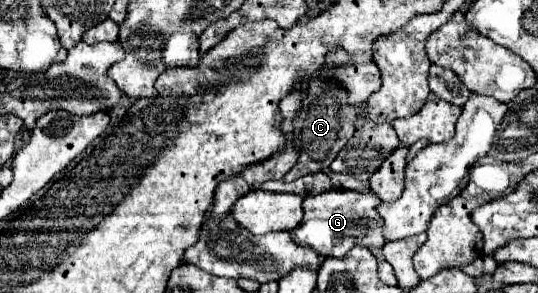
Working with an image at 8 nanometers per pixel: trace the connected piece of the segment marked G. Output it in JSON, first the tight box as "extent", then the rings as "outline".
{"extent":[291,190,385,258],"outline":[[[331,190],[317,196],[307,196],[303,200],[303,220],[297,228],[291,230],[293,238],[305,246],[315,250],[321,256],[335,256],[343,258],[353,246],[365,246],[369,250],[383,248],[385,236],[383,236],[383,220],[377,212],[379,198],[373,192],[353,192],[353,190]]]}

